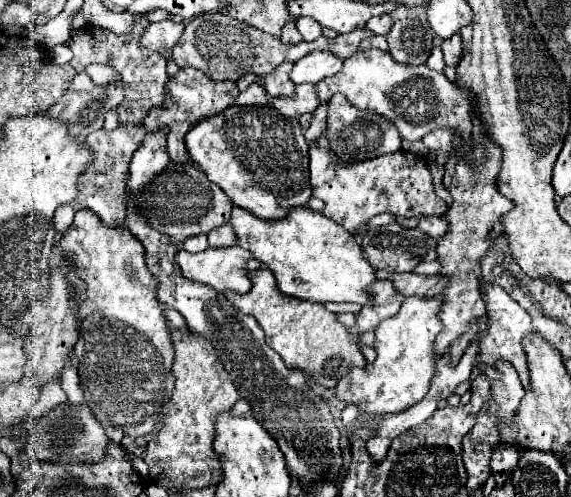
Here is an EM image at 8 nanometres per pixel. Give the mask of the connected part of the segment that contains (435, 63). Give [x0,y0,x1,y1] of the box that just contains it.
[427,47,445,73]

